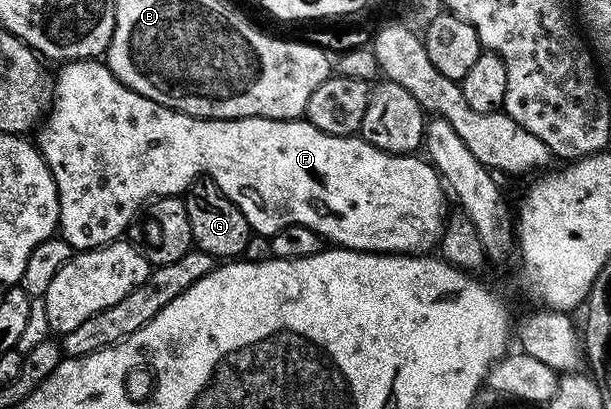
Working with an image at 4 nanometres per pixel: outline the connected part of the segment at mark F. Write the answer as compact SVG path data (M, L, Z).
M97 60L70 62L62 65L60 70L61 75L57 78L57 95L54 98L52 95L51 98L51 113L44 119L35 142L41 155L45 157L45 163L52 168L53 176L57 180L57 191L61 195L63 211L63 238L74 251L99 250L103 246L112 246L114 242L122 241L128 235L125 233L128 232L129 225L137 217L139 217L138 219L142 217L146 207L158 200L188 195L194 189L192 186L204 174L210 174L217 181L216 189L241 209L243 216L250 224L252 233L254 235L262 234L266 240L276 238L278 234L292 226L308 226L310 230L320 234L324 239L329 241L330 238L333 241L330 243L343 250L359 250L362 254L413 256L418 252L432 251L429 250L432 246L440 247L447 234L447 221L445 222L445 190L447 191L447 186L437 167L426 161L424 157L421 159L421 156L388 154L375 148L361 136L340 138L324 134L319 132L319 128L312 126L308 120L275 122L266 118L244 118L234 122L211 122L204 118L187 118L185 115L177 113L176 110L169 110L165 106L159 106L157 103L147 100L142 94L136 94L122 82L114 79L113 71L109 69L108 65Z

